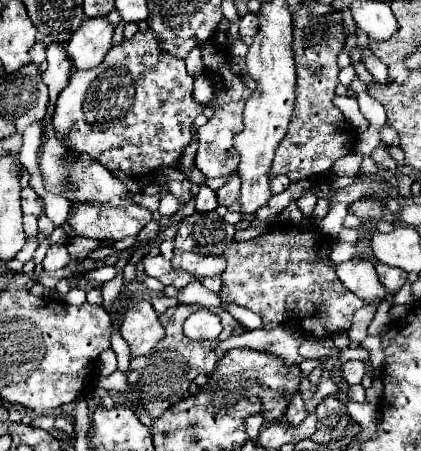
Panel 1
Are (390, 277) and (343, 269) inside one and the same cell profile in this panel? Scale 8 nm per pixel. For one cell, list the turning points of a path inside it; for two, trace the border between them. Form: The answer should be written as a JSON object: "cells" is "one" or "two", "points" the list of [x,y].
{"cells":"two","points":[[375,262],[375,269],[377,275],[379,276],[381,283],[385,286],[385,289],[388,292]]}

